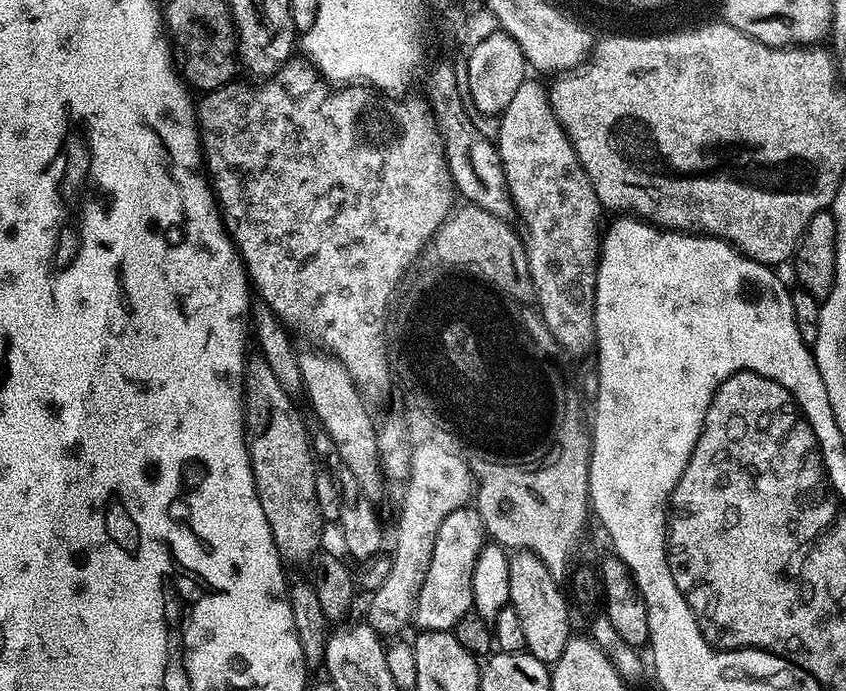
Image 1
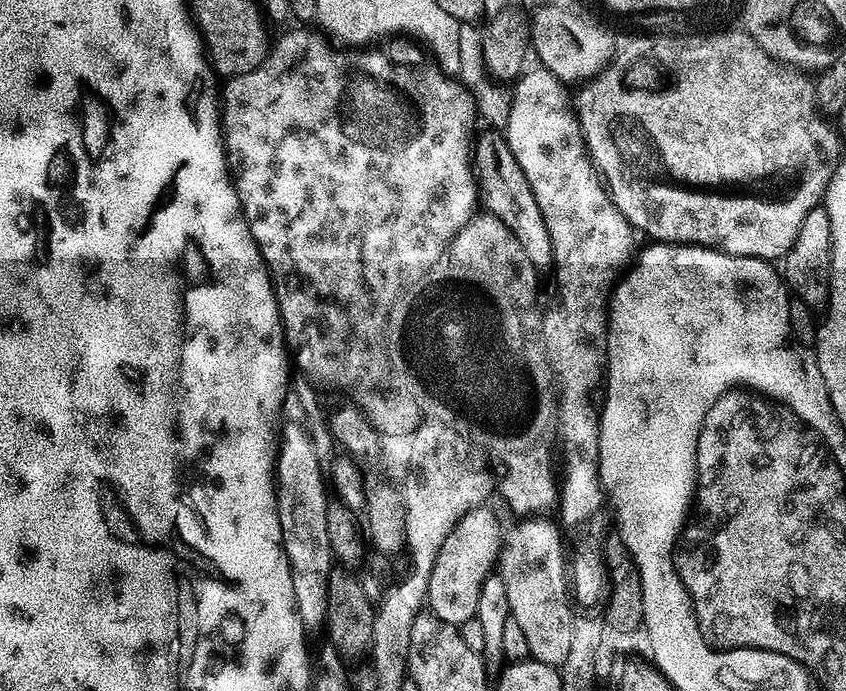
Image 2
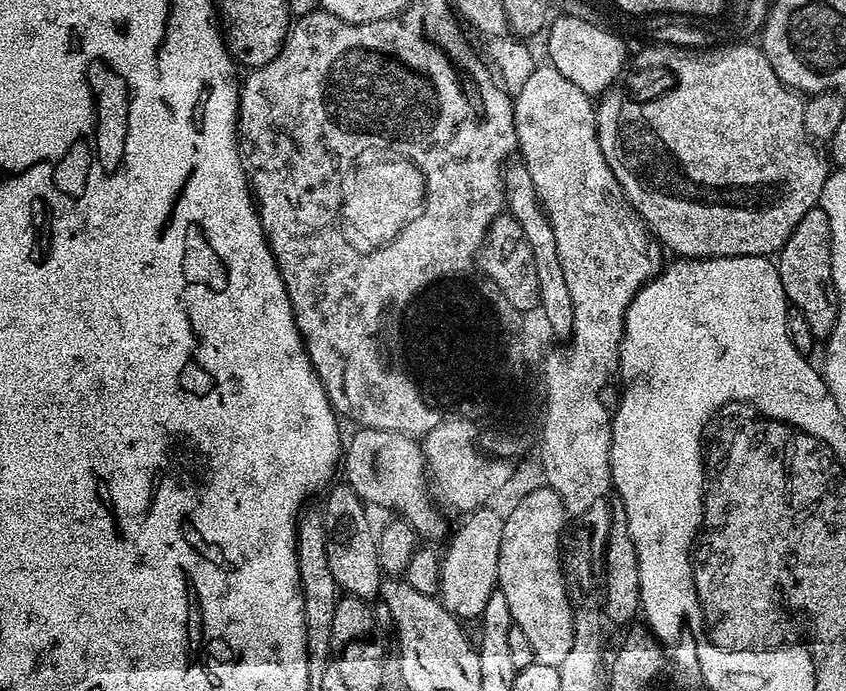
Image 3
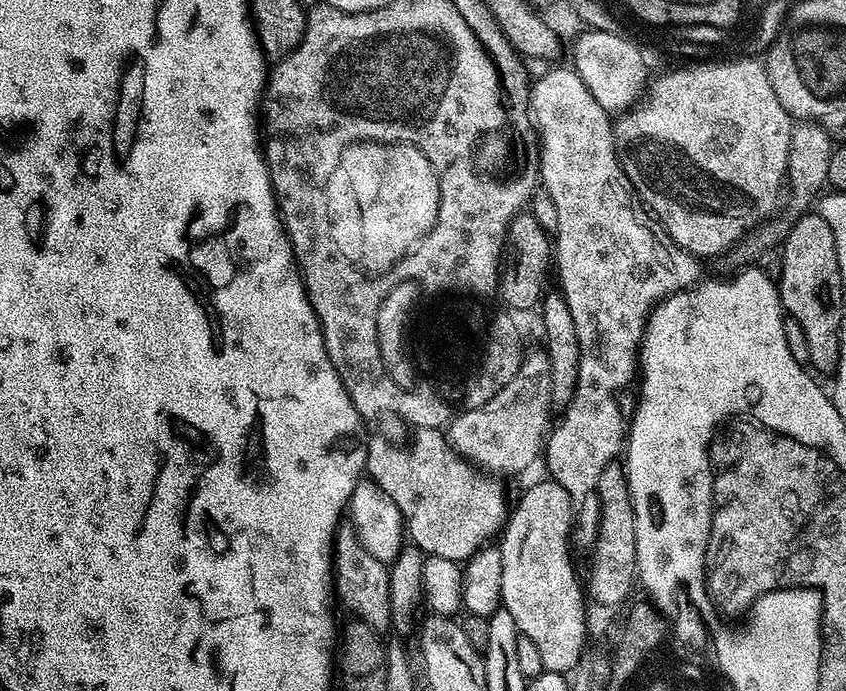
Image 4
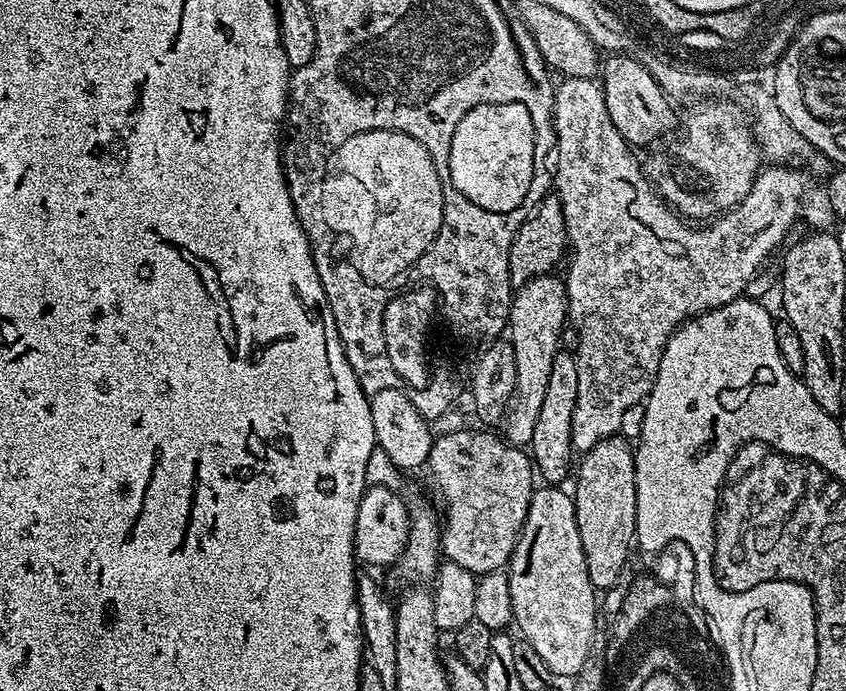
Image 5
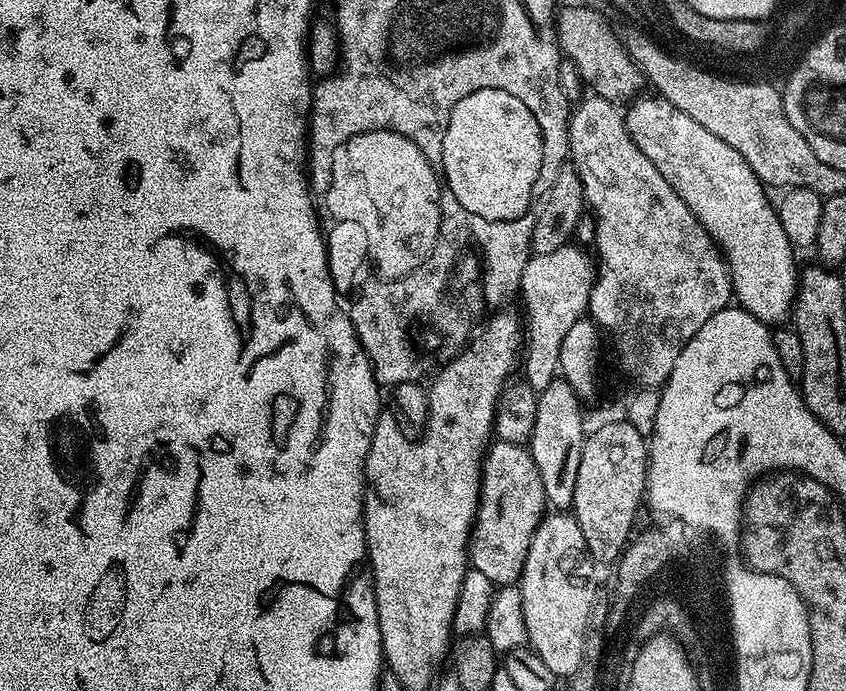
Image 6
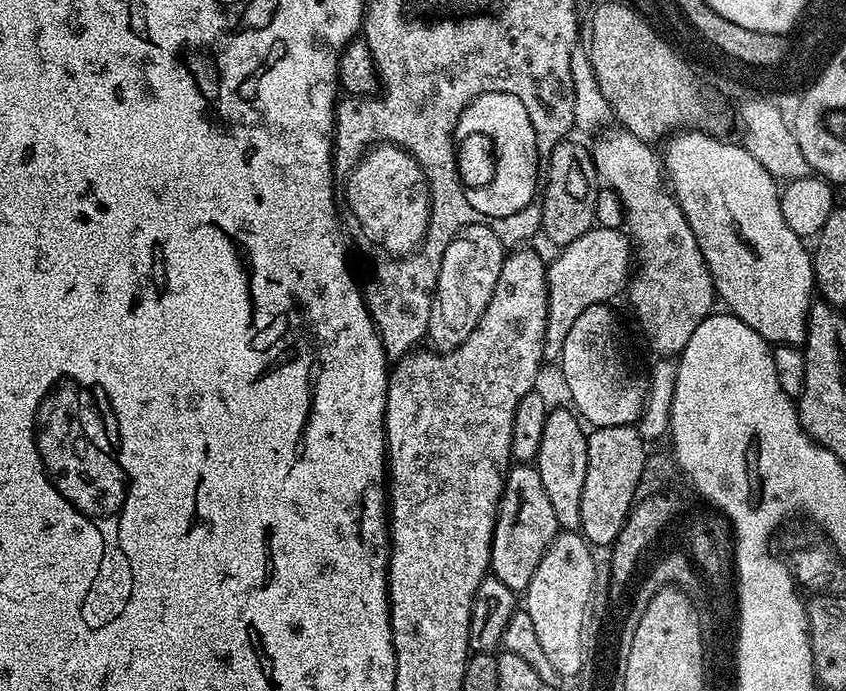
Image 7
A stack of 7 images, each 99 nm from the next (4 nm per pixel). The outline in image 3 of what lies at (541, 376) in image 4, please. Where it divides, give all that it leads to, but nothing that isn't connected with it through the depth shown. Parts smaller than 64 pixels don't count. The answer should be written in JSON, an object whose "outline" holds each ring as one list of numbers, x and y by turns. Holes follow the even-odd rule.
{"outline":[[441,419,440,424,423,437,422,447,426,472,430,477,435,499,445,509,453,508,454,511,460,512,459,514,467,514,485,507,495,491,505,485,513,472,502,464,489,463,482,458,479,453,478,435,476,436,468,420]]}

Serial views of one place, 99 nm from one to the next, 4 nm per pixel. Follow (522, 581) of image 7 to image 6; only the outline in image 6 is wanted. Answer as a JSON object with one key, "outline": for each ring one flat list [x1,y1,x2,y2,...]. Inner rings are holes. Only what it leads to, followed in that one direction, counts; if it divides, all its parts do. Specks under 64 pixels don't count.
{"outline":[[496,440,482,461,480,505,476,523,472,525,472,538,468,541,471,567,486,574,497,586,516,584,524,569,530,542,548,507,546,490,542,490,542,478,538,466,534,466,531,451,522,444]]}

